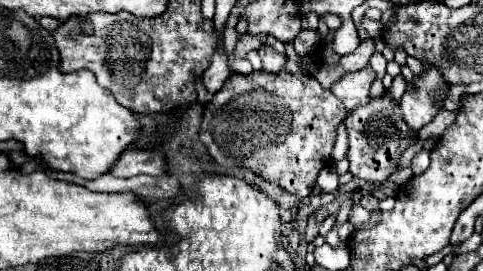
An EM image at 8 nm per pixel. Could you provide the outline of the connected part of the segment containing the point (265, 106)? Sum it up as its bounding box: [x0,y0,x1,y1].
[200,74,346,198]

